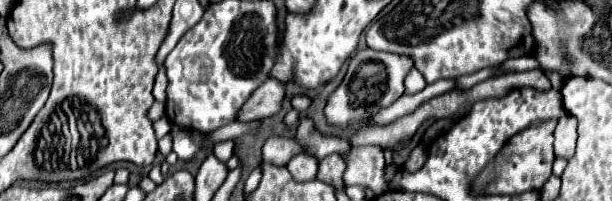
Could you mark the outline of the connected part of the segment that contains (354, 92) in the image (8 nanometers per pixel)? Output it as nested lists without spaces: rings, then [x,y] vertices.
[[[363,49],[349,59],[349,69],[341,85],[329,95],[325,105],[327,123],[337,127],[349,127],[355,121],[365,121],[369,115],[389,107],[403,95],[403,79],[411,69],[411,59],[387,51]]]

